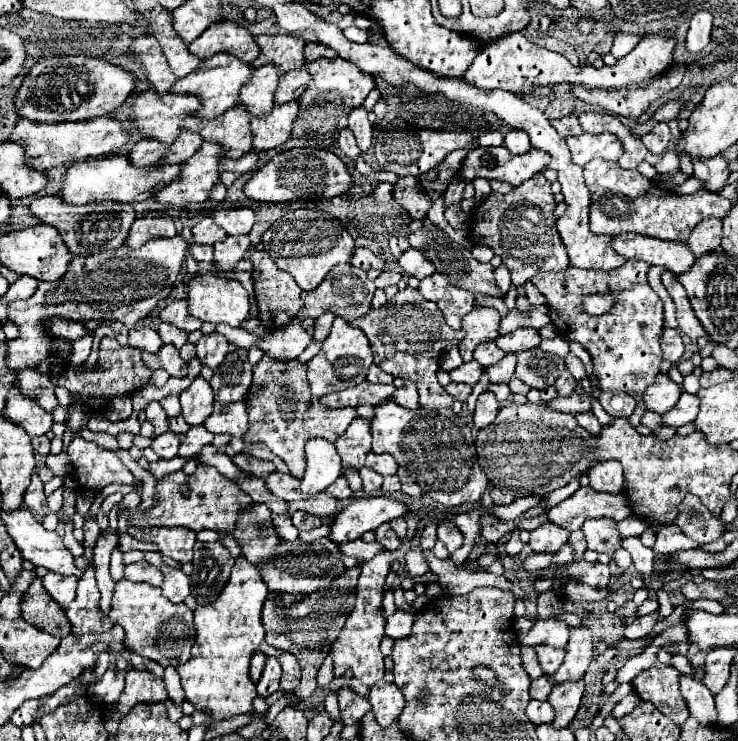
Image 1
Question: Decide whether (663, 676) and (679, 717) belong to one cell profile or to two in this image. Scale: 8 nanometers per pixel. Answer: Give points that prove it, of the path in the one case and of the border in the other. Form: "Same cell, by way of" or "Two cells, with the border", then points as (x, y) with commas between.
Same cell, by way of (671, 697)

